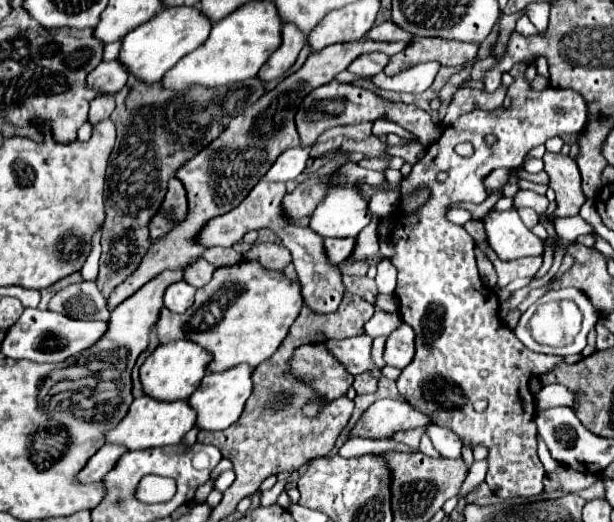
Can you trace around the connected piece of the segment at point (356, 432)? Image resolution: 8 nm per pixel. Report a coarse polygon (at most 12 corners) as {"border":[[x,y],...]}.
{"border":[[378,399],[350,439],[394,439],[428,425],[406,401]]}

